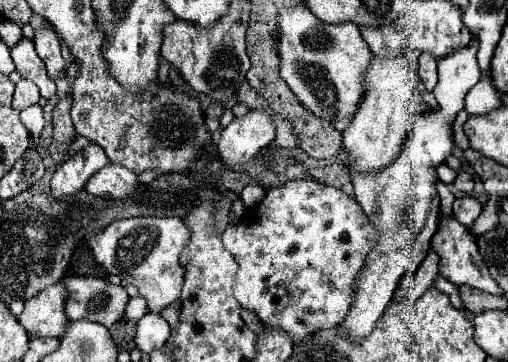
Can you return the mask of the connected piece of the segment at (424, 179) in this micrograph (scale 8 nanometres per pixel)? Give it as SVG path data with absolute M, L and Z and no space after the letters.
M473 37L471 45L465 45L463 49L457 49L455 53L449 53L447 57L439 59L439 83L433 89L433 95L437 97L437 107L431 113L417 117L409 139L403 143L399 157L391 165L377 173L357 173L353 177L355 199L359 201L371 223L379 229L381 241L373 249L363 273L359 275L359 297L355 297L351 313L347 313L345 321L341 323L351 337L367 337L375 329L375 323L389 305L403 273L415 271L429 251L439 217L435 165L443 163L445 157L451 153L451 123L465 105L465 93L481 77L481 71L477 67L477 51L479 39Z

